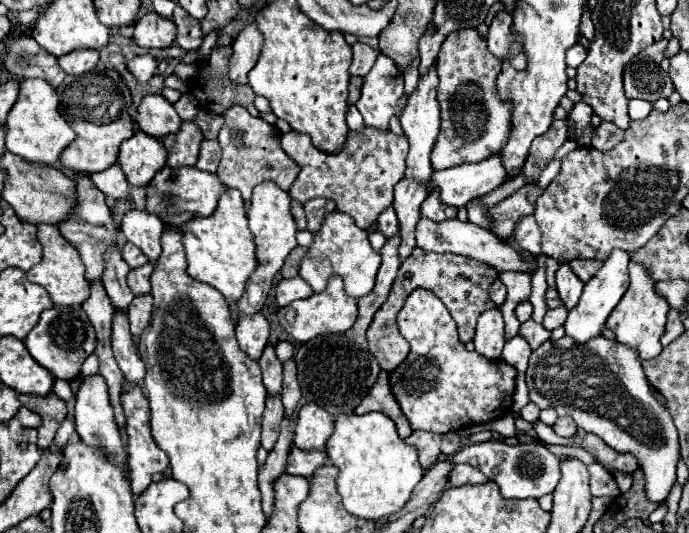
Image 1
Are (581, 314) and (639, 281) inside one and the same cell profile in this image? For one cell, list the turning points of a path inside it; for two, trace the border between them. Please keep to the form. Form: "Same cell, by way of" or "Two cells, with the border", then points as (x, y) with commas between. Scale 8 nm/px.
Two cells, with the border (605, 328), (610, 313), (614, 311), (620, 299), (628, 290), (630, 284), (629, 264), (631, 262)

